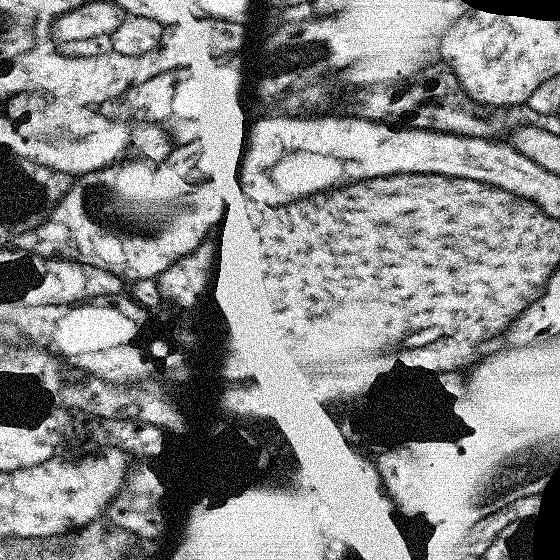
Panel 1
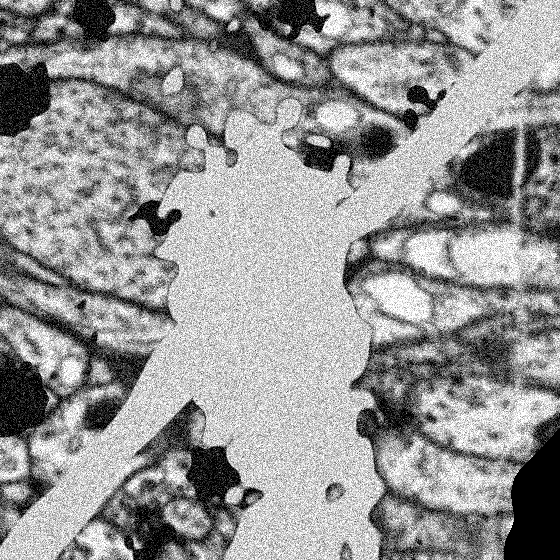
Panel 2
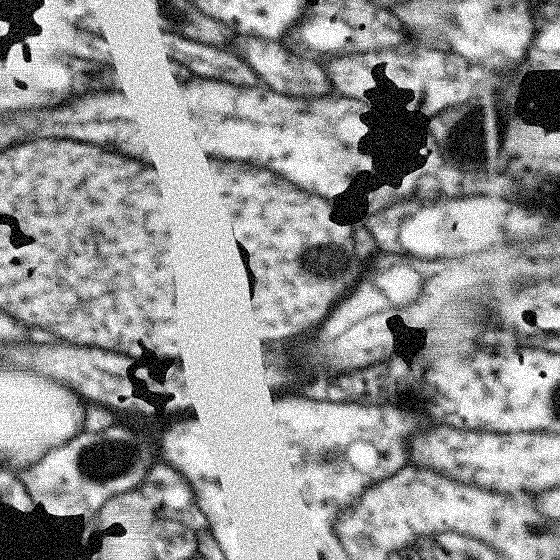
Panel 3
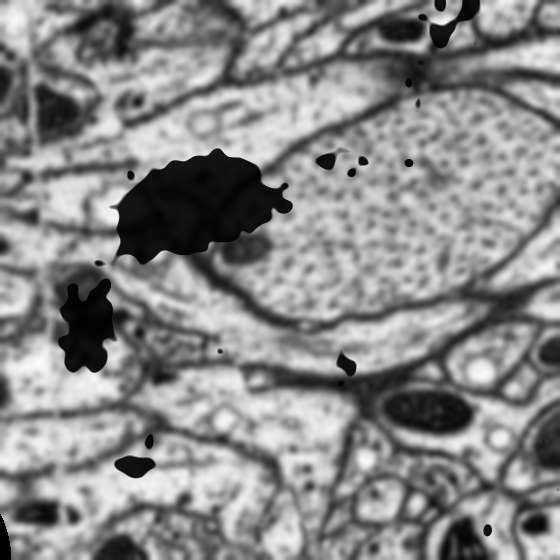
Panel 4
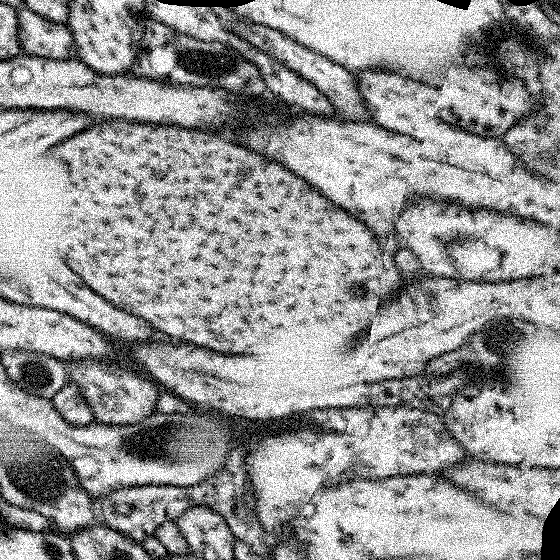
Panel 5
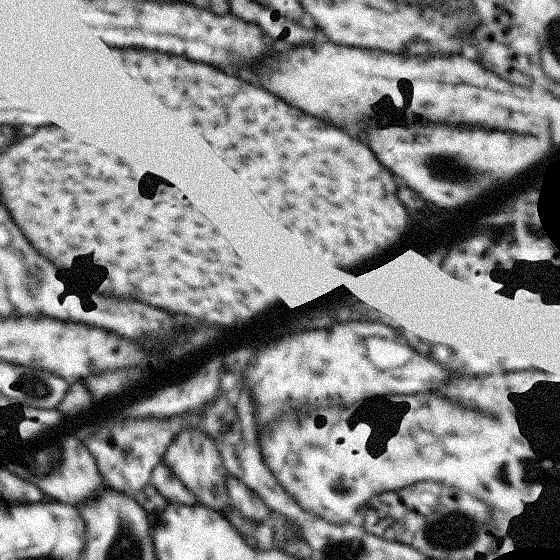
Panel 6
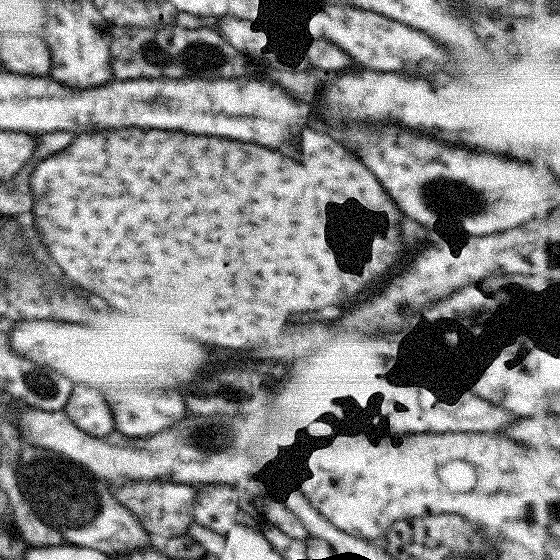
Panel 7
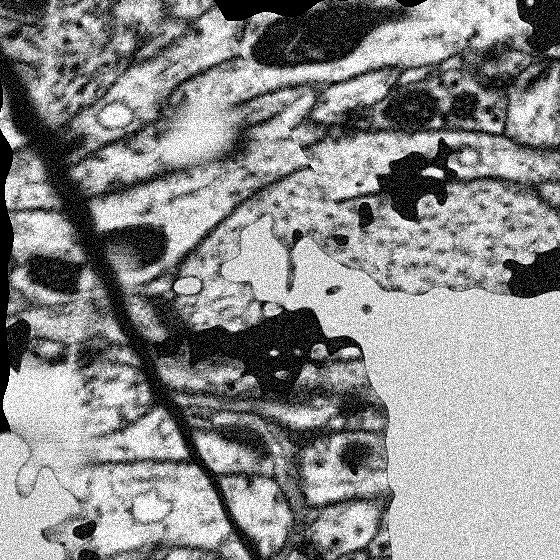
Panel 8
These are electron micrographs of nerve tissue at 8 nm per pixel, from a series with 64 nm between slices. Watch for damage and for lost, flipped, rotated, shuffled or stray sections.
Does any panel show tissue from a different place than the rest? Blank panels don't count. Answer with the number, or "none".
none

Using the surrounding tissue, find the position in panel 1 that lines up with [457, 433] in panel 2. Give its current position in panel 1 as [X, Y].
[16, 452]

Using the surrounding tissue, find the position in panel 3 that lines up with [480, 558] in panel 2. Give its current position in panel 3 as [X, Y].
[510, 537]

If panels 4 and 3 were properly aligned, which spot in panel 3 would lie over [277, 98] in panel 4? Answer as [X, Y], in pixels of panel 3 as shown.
[274, 114]

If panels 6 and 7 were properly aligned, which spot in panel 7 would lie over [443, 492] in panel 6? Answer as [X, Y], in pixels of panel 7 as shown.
[468, 526]

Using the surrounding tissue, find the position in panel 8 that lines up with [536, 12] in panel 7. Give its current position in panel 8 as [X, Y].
[53, 60]

